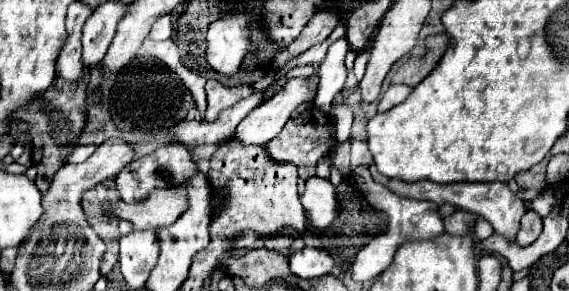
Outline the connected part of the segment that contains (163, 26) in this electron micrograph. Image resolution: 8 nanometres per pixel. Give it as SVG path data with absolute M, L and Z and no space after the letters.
M161 16L161 18L153 24L153 28L151 28L151 32L149 32L149 38L151 38L151 40L167 40L167 38L171 38L171 34L173 34L171 16Z

